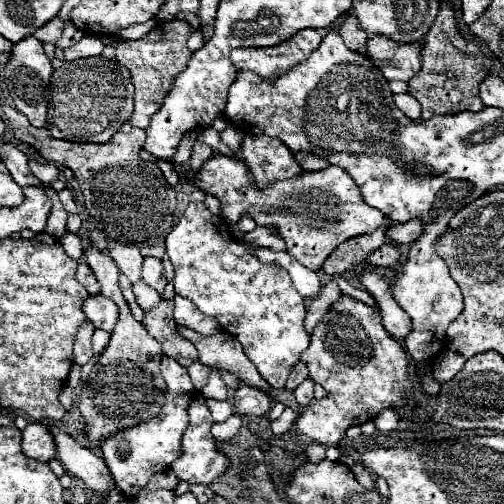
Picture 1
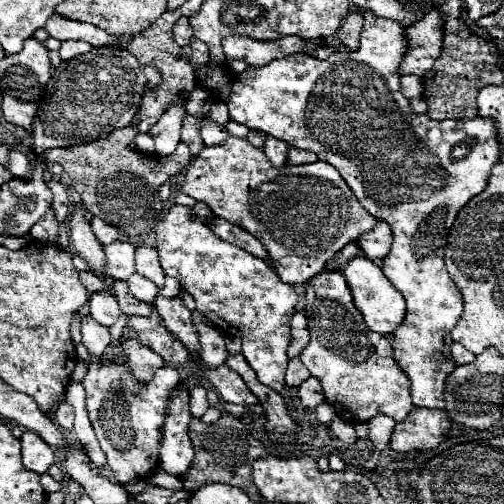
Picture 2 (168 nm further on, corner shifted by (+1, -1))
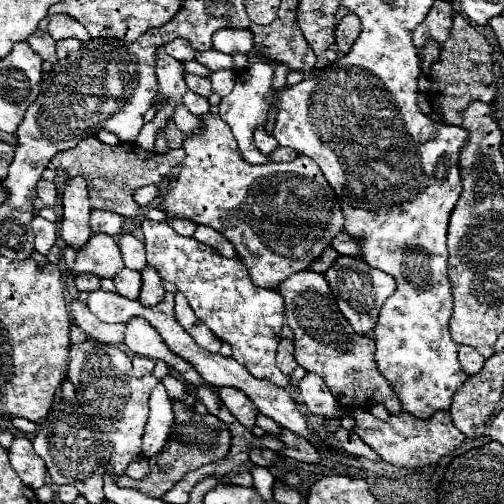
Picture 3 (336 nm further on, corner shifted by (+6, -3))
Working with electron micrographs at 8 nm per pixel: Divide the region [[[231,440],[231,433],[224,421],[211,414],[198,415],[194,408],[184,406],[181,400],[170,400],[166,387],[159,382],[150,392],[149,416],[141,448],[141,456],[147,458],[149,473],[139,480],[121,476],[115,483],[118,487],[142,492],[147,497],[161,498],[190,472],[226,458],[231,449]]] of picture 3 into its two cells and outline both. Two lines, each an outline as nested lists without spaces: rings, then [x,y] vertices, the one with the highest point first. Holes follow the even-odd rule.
[[[159,382],[150,392],[149,416],[144,430],[141,456],[154,457],[165,451],[174,418],[172,400],[170,400],[164,384]]]
[[[172,400],[174,409],[174,423],[171,429],[169,443],[162,454],[147,458],[149,473],[143,479],[135,480],[129,476],[121,476],[115,480],[118,487],[135,489],[143,495],[161,498],[162,494],[175,487],[187,474],[205,465],[211,465],[226,458],[231,449],[231,433],[224,421],[214,415],[201,416],[181,403],[181,400]]]

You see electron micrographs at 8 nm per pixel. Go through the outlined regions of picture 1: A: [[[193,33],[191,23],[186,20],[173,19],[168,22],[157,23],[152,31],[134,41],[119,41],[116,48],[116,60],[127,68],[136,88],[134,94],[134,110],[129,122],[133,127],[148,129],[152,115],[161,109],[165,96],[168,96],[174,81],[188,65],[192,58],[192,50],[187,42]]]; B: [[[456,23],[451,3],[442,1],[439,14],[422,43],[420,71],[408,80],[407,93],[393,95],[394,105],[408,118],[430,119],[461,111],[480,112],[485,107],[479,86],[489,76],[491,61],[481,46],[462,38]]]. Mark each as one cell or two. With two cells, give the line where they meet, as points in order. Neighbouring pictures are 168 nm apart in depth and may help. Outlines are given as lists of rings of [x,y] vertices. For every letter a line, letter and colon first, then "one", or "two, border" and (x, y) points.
A: one
B: two, border (407, 93), (420, 104), (421, 118)

